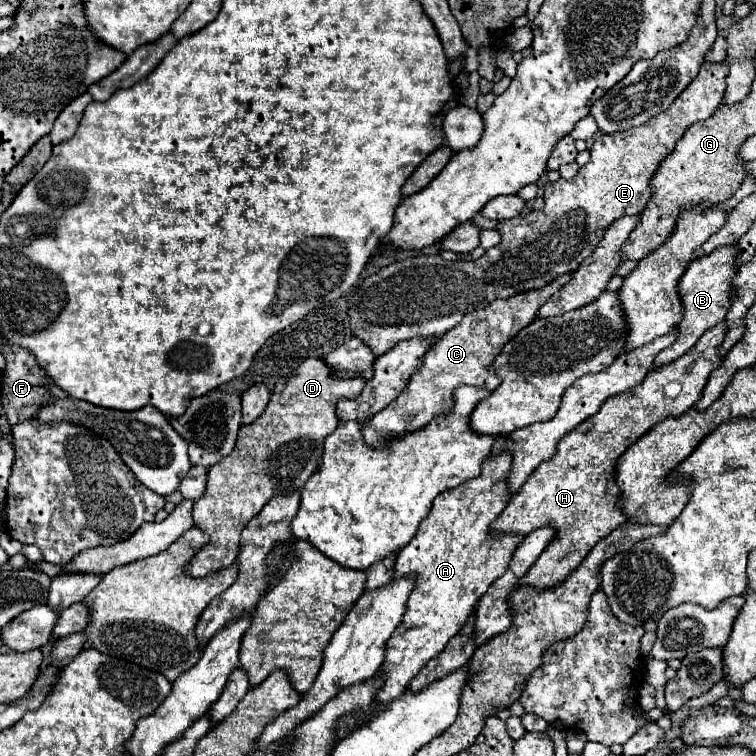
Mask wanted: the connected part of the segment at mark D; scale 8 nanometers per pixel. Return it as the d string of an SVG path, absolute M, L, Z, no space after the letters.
M322 358L304 360L302 366L296 370L296 374L286 376L284 380L276 382L276 388L272 390L272 396L270 396L266 410L258 416L256 422L244 424L240 428L232 454L226 456L224 460L220 460L216 466L208 468L206 490L204 490L202 498L194 500L192 516L194 516L194 524L200 526L202 532L206 532L210 536L210 540L186 564L186 568L184 568L186 574L206 576L212 570L228 568L236 562L240 532L264 508L264 504L268 504L274 496L292 494L296 490L302 490L306 480L314 474L316 466L320 464L324 438L338 426L336 402L340 398L356 398L362 392L364 382L366 382L364 378L338 378L338 376L334 376L332 370L322 362Z

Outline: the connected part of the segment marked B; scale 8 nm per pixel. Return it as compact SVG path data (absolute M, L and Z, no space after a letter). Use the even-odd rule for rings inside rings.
M722 246L722 248L716 248L712 254L692 260L688 264L686 272L682 274L682 278L678 280L678 286L676 286L678 296L682 300L682 322L678 324L678 340L656 356L654 370L664 364L670 364L672 360L686 354L706 330L714 328L716 324L720 324L724 320L724 316L730 308L730 302L732 302L730 280L732 280L732 272L734 272L734 254L736 254L736 246Z

